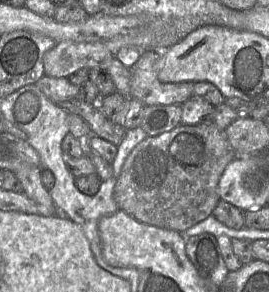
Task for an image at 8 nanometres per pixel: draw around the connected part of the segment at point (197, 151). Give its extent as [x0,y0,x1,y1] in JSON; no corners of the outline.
[114,122,236,232]

